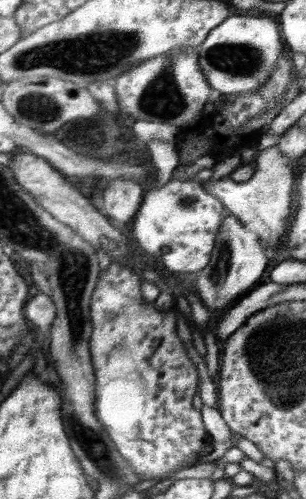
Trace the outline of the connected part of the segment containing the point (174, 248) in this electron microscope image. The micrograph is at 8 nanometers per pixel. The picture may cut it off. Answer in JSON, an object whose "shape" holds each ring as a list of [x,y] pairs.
{"shape":[[[171,178],[168,184],[162,188],[150,190],[143,196],[139,212],[135,214],[134,220],[126,229],[131,229],[136,242],[144,252],[158,258],[169,273],[174,272],[196,272],[202,270],[210,260],[216,232],[220,229],[220,223],[224,221],[224,215],[228,215],[221,201],[207,191],[198,181],[183,182]]]}

